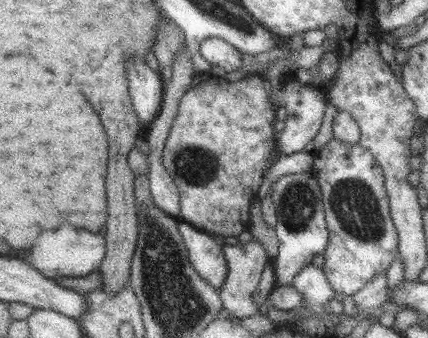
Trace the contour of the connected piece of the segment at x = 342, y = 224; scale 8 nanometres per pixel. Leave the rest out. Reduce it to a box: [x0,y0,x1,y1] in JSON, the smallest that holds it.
[310,137,398,295]

